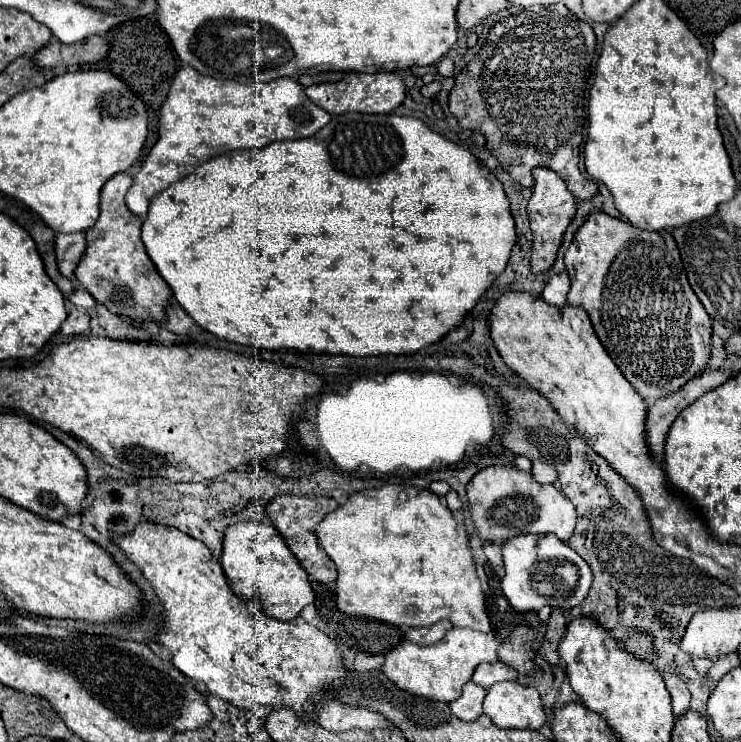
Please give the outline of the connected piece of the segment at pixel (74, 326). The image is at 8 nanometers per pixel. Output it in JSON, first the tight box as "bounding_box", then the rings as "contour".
{"bounding_box":[60,308,90,336],"contour":[[[70,308],[68,312],[68,318],[64,320],[62,328],[60,328],[60,334],[64,336],[78,336],[78,334],[84,334],[88,330],[88,322],[90,322],[90,316],[78,308]]]}

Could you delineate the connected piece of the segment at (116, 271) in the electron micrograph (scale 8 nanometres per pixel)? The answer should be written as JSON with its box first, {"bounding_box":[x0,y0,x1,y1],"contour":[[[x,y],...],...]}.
{"bounding_box":[74,172,172,322],"contour":[[[118,172],[104,184],[100,194],[100,218],[86,232],[88,246],[76,266],[74,276],[94,296],[94,300],[104,304],[110,312],[122,318],[130,316],[142,322],[158,322],[164,318],[164,306],[170,302],[172,290],[156,272],[154,262],[146,254],[140,240],[142,220],[124,204],[130,184],[132,176],[126,172]]]}

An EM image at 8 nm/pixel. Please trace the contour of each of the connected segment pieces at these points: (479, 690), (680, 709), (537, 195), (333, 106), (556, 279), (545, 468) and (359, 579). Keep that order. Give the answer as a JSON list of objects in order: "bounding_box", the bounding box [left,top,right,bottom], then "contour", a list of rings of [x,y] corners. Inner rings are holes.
[{"bounding_box":[450,680,486,722],"contour":[[[470,680],[470,682],[464,686],[462,696],[450,704],[450,710],[452,710],[452,714],[456,714],[460,720],[466,720],[466,722],[478,720],[478,718],[484,714],[484,710],[482,710],[484,696],[486,696],[486,690]]]},{"bounding_box":[662,674,690,716],"contour":[[[662,674],[664,676],[664,682],[666,682],[666,688],[672,696],[672,708],[674,708],[674,714],[680,716],[684,712],[688,712],[688,704],[690,704],[690,692],[686,688],[686,684],[676,676],[676,674]]]},{"bounding_box":[528,166,576,274],"contour":[[[540,166],[532,170],[534,176],[534,192],[532,198],[528,200],[528,218],[530,218],[530,230],[532,230],[532,272],[540,274],[546,272],[554,260],[556,260],[556,252],[560,248],[562,242],[562,234],[566,230],[566,226],[570,224],[574,212],[576,212],[576,198],[570,194],[570,190],[566,188],[566,182],[552,170]]]},{"bounding_box":[306,72,406,114],"contour":[[[349,72],[340,82],[326,82],[326,84],[308,86],[306,96],[330,114],[346,114],[346,112],[388,114],[404,102],[404,98],[406,98],[404,90],[406,90],[406,86],[404,86],[402,78],[394,72],[376,72],[376,74]]]},{"bounding_box":[542,272,570,304],"contour":[[[560,272],[560,274],[554,274],[550,276],[550,280],[546,282],[544,286],[544,294],[542,298],[548,302],[548,304],[566,304],[566,294],[570,290],[570,278],[566,272]]]},{"bounding_box":[532,462,558,484],"contour":[[[532,462],[532,476],[534,480],[542,482],[542,484],[554,484],[558,480],[558,472],[550,466],[550,464],[540,464],[540,462]]]},{"bounding_box":[316,486,490,634],"contour":[[[382,486],[382,488],[372,488],[372,490],[362,490],[362,492],[354,492],[348,496],[346,504],[338,506],[336,512],[330,512],[318,526],[316,526],[316,538],[318,544],[326,550],[326,554],[330,556],[330,560],[336,564],[338,568],[338,580],[336,580],[336,606],[340,612],[348,614],[348,616],[362,616],[362,618],[372,618],[378,622],[386,622],[392,624],[396,628],[428,628],[434,626],[440,620],[450,620],[456,628],[470,628],[470,630],[482,630],[484,634],[490,632],[490,620],[486,616],[486,608],[484,608],[484,592],[480,588],[480,580],[476,576],[476,568],[474,568],[474,560],[470,554],[470,546],[468,546],[468,534],[464,524],[458,524],[452,518],[452,512],[448,510],[448,506],[430,490],[420,490],[420,488],[412,488],[412,486]]]}]

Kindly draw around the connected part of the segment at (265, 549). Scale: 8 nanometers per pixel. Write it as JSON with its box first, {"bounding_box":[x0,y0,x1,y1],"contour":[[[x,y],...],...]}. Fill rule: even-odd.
{"bounding_box":[222,522,314,620],"contour":[[[240,522],[226,528],[222,546],[222,568],[236,596],[244,600],[260,600],[264,614],[278,620],[292,620],[300,610],[314,602],[314,592],[306,570],[298,564],[278,530],[266,522]]]}

